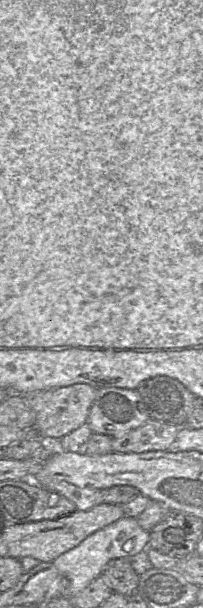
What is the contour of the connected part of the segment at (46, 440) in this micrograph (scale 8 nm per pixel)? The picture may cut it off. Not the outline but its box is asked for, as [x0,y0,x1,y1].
[27,383,96,445]

